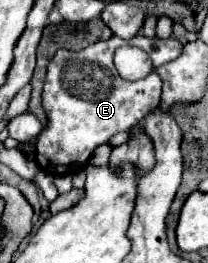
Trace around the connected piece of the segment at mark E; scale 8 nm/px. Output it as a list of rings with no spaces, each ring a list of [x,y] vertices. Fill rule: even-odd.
[[[138,34],[136,38],[132,38],[128,42],[124,42],[118,36],[112,36],[110,40],[96,42],[78,52],[58,50],[48,64],[44,90],[42,90],[42,108],[48,116],[48,126],[36,142],[36,156],[42,160],[46,158],[46,162],[50,164],[50,170],[46,170],[46,172],[50,172],[52,176],[82,170],[90,162],[90,158],[98,146],[106,144],[116,132],[132,130],[134,126],[138,126],[144,120],[144,116],[150,114],[160,104],[162,82],[160,82],[158,74],[152,72],[144,80],[126,82],[114,70],[114,64],[112,64],[114,50],[124,44],[146,50],[148,56],[152,58],[154,68],[162,66],[164,62],[172,62],[174,58],[180,56],[180,50],[182,50],[182,42],[176,38],[148,40],[148,38],[144,38],[144,34]],[[70,68],[74,70],[72,74],[76,74],[76,76],[72,76],[72,84],[68,84],[68,88],[66,88],[62,76],[66,70],[70,72]]]

